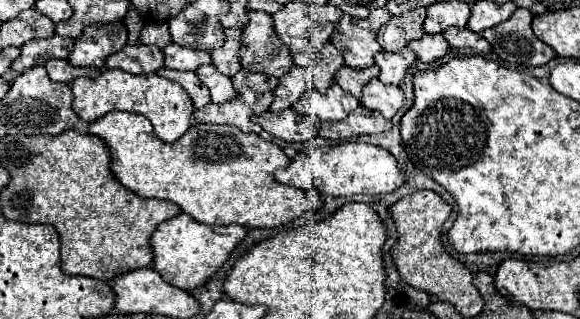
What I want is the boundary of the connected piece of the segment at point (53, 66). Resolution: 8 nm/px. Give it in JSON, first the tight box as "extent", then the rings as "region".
{"extent":[46,59,100,83],"region":[[[50,59],[46,65],[48,77],[52,81],[60,81],[60,83],[72,83],[76,77],[98,77],[100,71],[94,67],[72,67],[66,59]]]}

